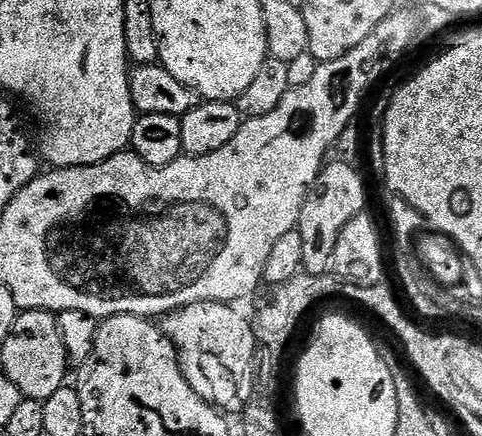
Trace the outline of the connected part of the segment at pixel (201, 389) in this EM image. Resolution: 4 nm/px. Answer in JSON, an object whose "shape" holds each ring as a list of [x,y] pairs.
{"shape":[[[195,302],[168,312],[160,322],[179,352],[179,364],[189,385],[206,403],[229,415],[240,414],[245,406],[242,397],[240,399],[241,385],[250,369],[252,372],[258,354],[254,324],[237,310],[232,304]]]}

